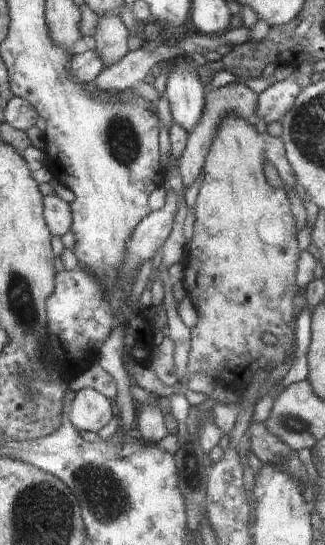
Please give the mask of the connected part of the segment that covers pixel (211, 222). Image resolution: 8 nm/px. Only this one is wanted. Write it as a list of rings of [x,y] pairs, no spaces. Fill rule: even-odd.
[[[230,113],[226,115],[220,125],[215,130],[215,134],[212,143],[208,147],[208,153],[204,158],[204,165],[202,166],[205,170],[203,180],[199,186],[198,193],[196,194],[194,204],[194,223],[191,240],[185,245],[183,252],[183,277],[179,285],[179,292],[183,292],[189,297],[189,300],[196,310],[197,321],[196,324],[191,327],[190,330],[190,347],[188,350],[188,359],[186,362],[186,372],[190,375],[195,373],[205,373],[213,378],[215,381],[227,382],[231,384],[231,372],[259,372],[259,370],[265,370],[270,372],[277,364],[281,364],[286,360],[288,354],[291,351],[294,352],[295,339],[293,336],[293,327],[295,326],[295,320],[297,314],[307,308],[303,293],[305,291],[304,283],[295,279],[295,271],[297,270],[297,259],[300,251],[297,247],[297,240],[295,239],[296,232],[298,229],[295,227],[291,211],[289,211],[289,200],[285,195],[285,190],[280,188],[271,188],[267,185],[265,177],[263,177],[263,171],[261,170],[261,163],[263,160],[271,162],[271,166],[277,171],[279,178],[283,181],[286,188],[293,188],[297,184],[295,175],[287,162],[284,155],[283,143],[280,138],[269,136],[265,134],[257,134],[255,126],[251,122],[240,119],[236,115]],[[263,332],[267,332],[270,338],[276,340],[274,345],[266,345],[259,339]]]

